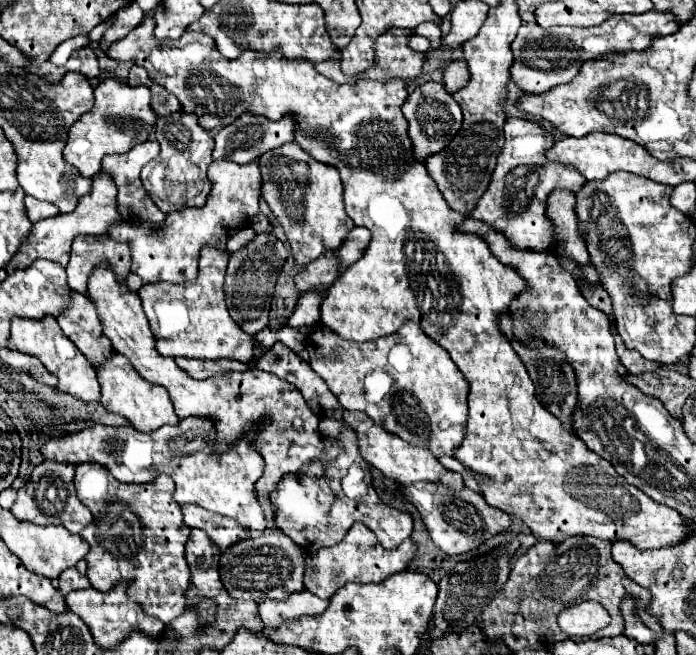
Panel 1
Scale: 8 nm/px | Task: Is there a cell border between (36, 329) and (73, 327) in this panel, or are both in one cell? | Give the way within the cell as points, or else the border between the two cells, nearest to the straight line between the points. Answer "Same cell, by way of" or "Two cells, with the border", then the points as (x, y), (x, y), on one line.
Two cells, with the border (57, 317), (58, 324), (64, 331), (64, 334), (74, 342), (77, 349), (94, 365)

